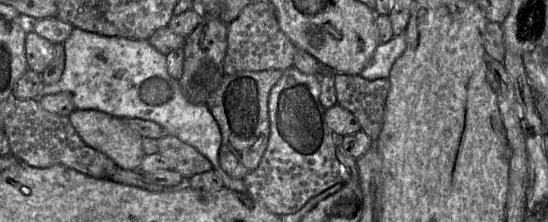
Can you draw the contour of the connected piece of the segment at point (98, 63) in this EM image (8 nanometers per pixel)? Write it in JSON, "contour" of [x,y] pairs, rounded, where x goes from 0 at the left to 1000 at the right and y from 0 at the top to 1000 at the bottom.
{"contour":[[[144,126],[131,135],[126,171],[115,189],[119,302],[109,360],[97,383],[80,383],[71,437],[111,414],[131,423],[133,473],[144,495],[177,495],[214,532],[250,532],[272,541],[297,572],[308,613],[350,658],[387,739],[407,815],[407,842],[449,874],[445,815],[416,793],[400,743],[398,689],[403,658],[401,577],[385,514],[378,468],[352,468],[341,450],[325,360],[305,324],[303,252],[288,234],[268,180],[248,180],[224,167],[188,162]]]}

